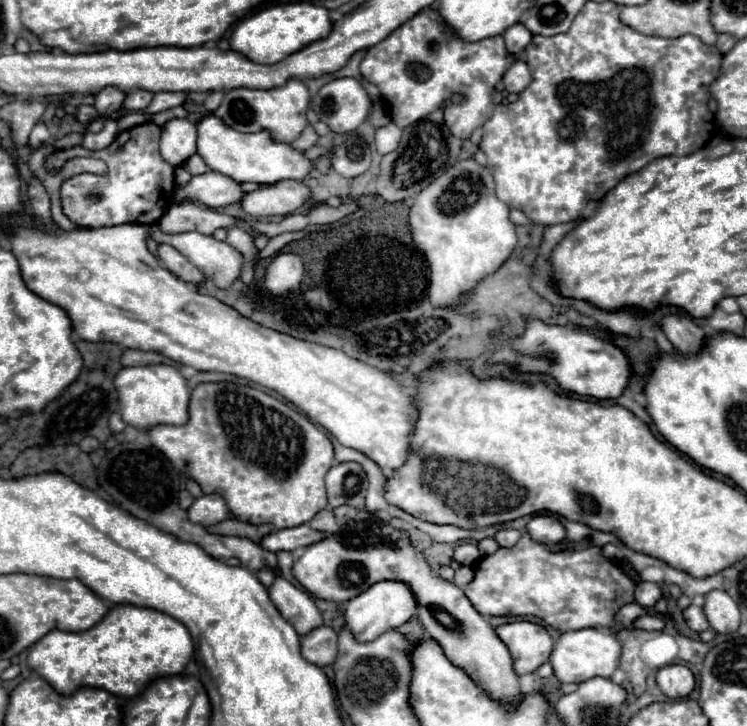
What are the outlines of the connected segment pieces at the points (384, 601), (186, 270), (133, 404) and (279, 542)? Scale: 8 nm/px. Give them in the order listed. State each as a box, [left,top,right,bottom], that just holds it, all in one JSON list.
[[346,581,418,641],[158,245,204,283],[116,365,192,431],[260,523,326,553]]

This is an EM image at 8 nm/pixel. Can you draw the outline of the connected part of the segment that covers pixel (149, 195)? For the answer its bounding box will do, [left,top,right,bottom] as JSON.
[44,121,174,227]

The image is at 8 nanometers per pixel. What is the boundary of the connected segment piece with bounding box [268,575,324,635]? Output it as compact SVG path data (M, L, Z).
M276 577L274 585L268 589L272 603L278 607L280 615L300 633L300 635L308 635L310 631L318 629L324 625L322 613L316 607L316 603L312 601L312 597L294 587L290 581L286 581L284 577Z

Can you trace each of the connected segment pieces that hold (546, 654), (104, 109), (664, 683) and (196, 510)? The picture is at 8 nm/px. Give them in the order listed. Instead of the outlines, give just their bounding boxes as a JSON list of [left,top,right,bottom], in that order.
[[496,621,554,675],[96,87,124,119],[656,665,696,699],[188,493,228,527]]

